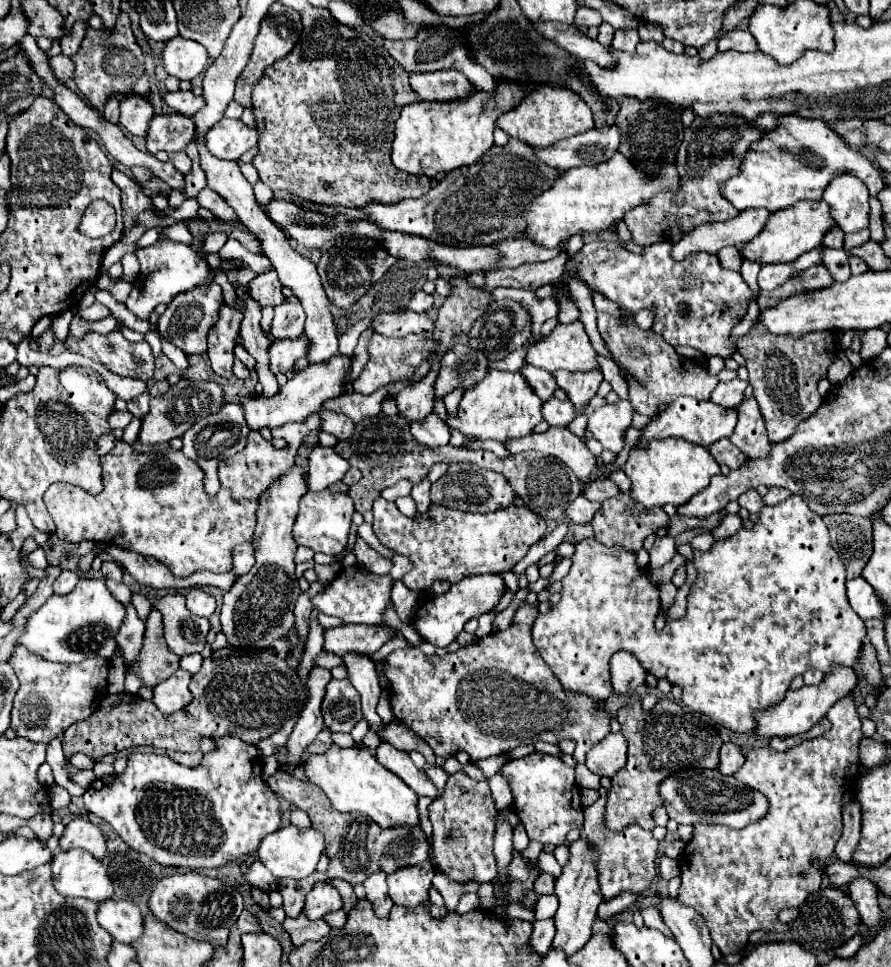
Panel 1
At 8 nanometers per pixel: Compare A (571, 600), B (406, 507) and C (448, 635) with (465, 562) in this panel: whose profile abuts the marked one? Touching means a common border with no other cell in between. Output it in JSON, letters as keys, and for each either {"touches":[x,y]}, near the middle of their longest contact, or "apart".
{"A":"apart","B":{"touches":[403,513]},"C":{"touches":[475,575]}}

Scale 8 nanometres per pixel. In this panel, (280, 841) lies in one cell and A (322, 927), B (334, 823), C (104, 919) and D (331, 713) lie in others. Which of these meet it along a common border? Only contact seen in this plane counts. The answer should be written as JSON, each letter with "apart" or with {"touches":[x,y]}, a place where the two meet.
{"A":"apart","B":{"touches":[297,879]},"C":"apart","D":"apart"}

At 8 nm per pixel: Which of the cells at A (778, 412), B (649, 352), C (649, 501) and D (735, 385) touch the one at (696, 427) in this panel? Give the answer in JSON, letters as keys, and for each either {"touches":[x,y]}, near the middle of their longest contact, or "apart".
{"A":"apart","B":{"touches":[689,396]},"C":{"touches":[673,437]},"D":{"touches":[721,406]}}

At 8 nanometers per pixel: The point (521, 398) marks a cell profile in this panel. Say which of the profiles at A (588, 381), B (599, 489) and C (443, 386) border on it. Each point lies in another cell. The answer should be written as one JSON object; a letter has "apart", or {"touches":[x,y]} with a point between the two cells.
{"A":"apart","B":"apart","C":{"touches":[479,381]}}

